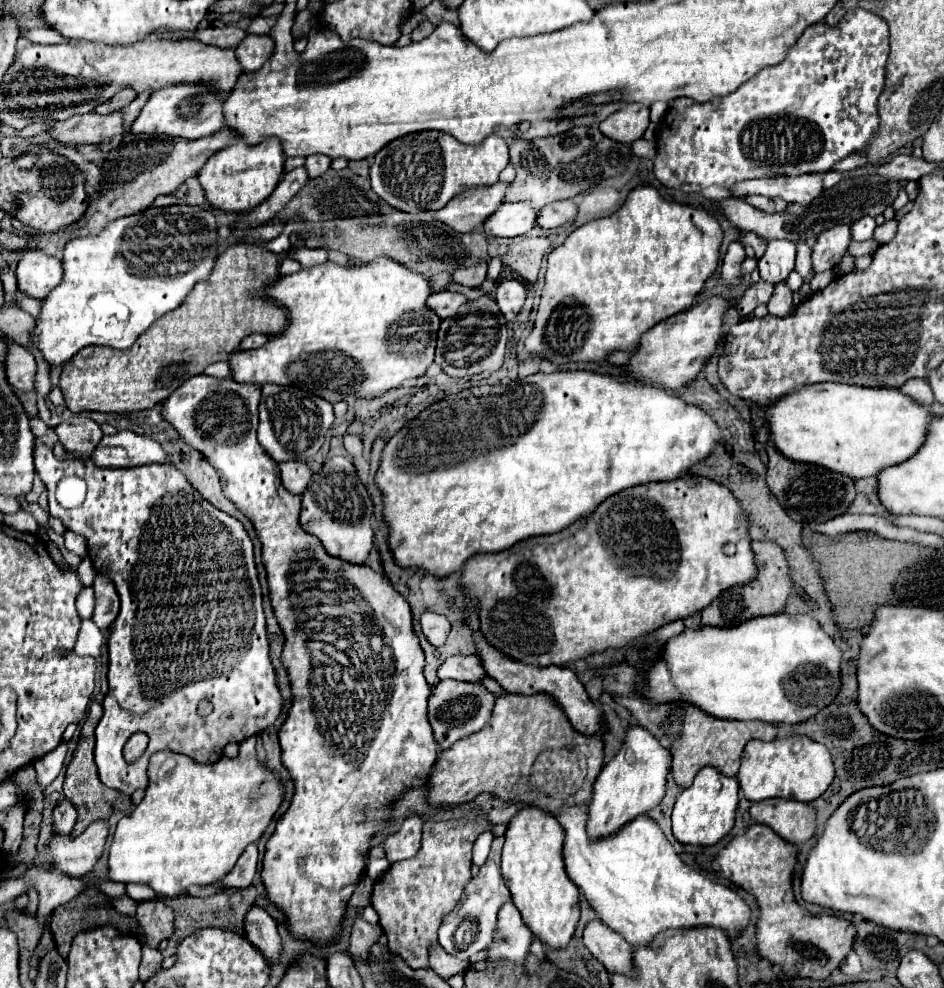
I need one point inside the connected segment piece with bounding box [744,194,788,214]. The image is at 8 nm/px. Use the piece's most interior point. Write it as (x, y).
(773, 205)

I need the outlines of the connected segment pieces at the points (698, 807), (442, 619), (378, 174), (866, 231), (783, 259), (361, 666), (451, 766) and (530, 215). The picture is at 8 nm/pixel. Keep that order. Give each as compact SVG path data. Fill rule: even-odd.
M704 766L696 774L692 786L684 788L682 794L676 798L672 812L674 836L682 844L702 844L702 846L716 844L734 826L734 814L738 808L738 790L740 790L738 780L734 776L722 776L718 768Z
M424 612L420 618L420 624L422 624L422 632L426 634L428 642L436 648L446 642L446 638L452 630L452 624L448 622L448 618L442 614L436 614L436 612Z
M424 130L406 134L402 138L386 144L372 160L370 166L370 182L372 190L386 200L390 206L402 212L420 212L420 210L440 210L444 208L456 194L464 192L470 186L488 186L498 182L500 172L508 164L508 144L500 136L488 136L480 146L466 146L448 134L438 134L436 130Z
M862 216L858 222L852 224L852 238L854 240L870 240L874 236L876 222L872 216Z
M770 240L764 256L758 260L758 270L762 280L778 284L788 278L794 270L796 244L790 240Z
M198 374L198 376L190 378L188 382L184 382L176 392L172 392L172 396L168 400L162 402L162 416L168 424L172 424L176 428L176 432L180 434L180 438L186 444L200 450L206 456L206 460L216 468L216 472L220 474L220 480L222 480L224 496L228 500L232 500L236 504L236 508L252 520L256 534L258 534L258 540L262 542L262 562L264 562L266 572L268 572L272 608L274 608L278 624L286 636L284 650L282 650L282 664L288 670L292 694L294 694L294 704L290 706L288 718L278 732L280 746L282 746L282 764L294 780L294 798L292 798L286 814L282 814L280 820L276 822L276 830L266 844L266 854L264 854L264 862L262 862L262 882L266 886L270 902L274 902L288 916L288 926L290 926L294 936L304 936L312 942L326 944L326 942L332 942L336 938L336 934L340 930L340 920L342 920L344 910L346 910L346 902L352 896L354 886L364 872L368 850L370 850L370 836L380 828L382 822L386 822L390 818L390 814L386 814L386 806L408 786L420 784L422 778L430 774L430 766L436 760L438 744L434 740L434 734L432 734L432 728L428 722L428 696L432 690L430 690L430 686L422 674L424 652L422 652L422 648L418 644L418 636L412 628L412 612L408 608L408 602L392 588L392 582L386 580L384 574L378 574L378 572L372 574L372 570L366 564L350 564L350 562L344 562L336 556L330 556L324 550L324 546L320 544L320 540L316 540L316 536L304 532L304 528L300 524L302 498L290 494L282 486L278 464L264 452L264 448L256 440L258 402L260 402L260 386L258 384L240 384L232 378L216 380L212 376ZM362 808L366 808L368 812L362 814Z
M504 694L498 696L492 710L492 720L476 732L476 736L466 736L458 740L450 750L444 750L432 770L430 782L430 802L440 804L464 804L474 800L482 792L492 792L504 802L514 802L516 806L538 806L546 812L556 812L560 806L572 806L580 802L590 802L592 786L604 766L604 742L600 736L588 736L576 732L564 710L548 694Z
M514 202L514 204L502 204L486 222L484 232L490 236L522 236L536 228L536 216L538 212L532 208L532 204Z

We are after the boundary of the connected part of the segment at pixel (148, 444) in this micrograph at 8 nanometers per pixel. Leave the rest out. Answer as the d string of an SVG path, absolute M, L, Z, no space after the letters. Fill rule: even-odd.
M122 430L112 436L102 436L92 460L102 468L130 468L152 462L166 464L168 452L164 452L164 446L150 436Z

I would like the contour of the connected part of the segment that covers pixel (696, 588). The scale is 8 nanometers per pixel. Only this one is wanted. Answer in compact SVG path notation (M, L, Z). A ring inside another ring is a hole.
M686 474L672 482L652 482L652 484L642 484L638 488L628 488L626 492L618 492L616 496L604 500L604 504L600 504L592 516L588 516L586 520L574 522L572 526L564 528L558 534L528 538L528 540L518 542L512 548L496 552L496 554L474 554L464 564L460 582L472 596L478 598L482 634L494 648L498 648L506 656L526 662L526 664L568 666L584 656L590 656L592 652L624 648L630 640L636 640L648 632L654 632L656 628L660 628L664 624L670 624L674 620L684 620L696 612L702 612L708 606L708 602L712 602L712 600L716 600L716 596L720 596L720 592L724 592L732 586L746 584L748 580L754 580L756 578L756 560L754 560L754 552L752 552L752 538L748 532L748 526L750 526L748 514L744 512L744 508L740 508L740 500L736 500L736 496L732 496L732 492L726 486L712 482L708 478L702 478L702 476ZM728 546L732 548L730 554L726 552Z

